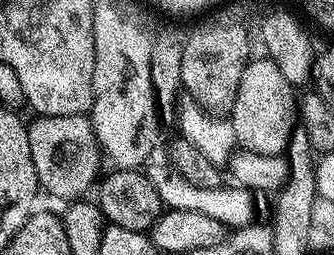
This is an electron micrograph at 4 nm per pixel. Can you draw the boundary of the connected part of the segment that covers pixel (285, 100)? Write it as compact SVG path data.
M266 58L252 59L245 66L229 117L236 131L237 145L242 151L265 156L286 153L287 144L291 141L293 121L297 116L297 96L291 92L294 92L292 84L285 78L285 74L281 74L281 70L277 70L273 61Z

